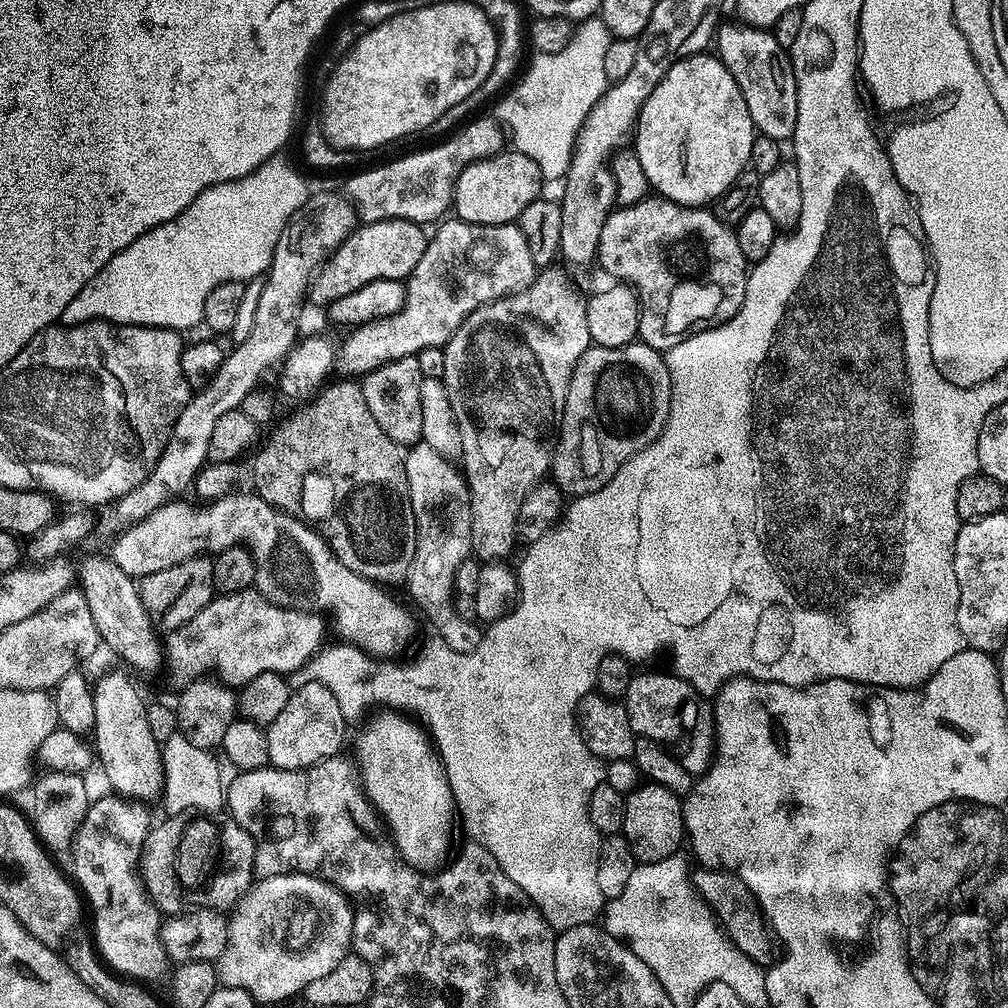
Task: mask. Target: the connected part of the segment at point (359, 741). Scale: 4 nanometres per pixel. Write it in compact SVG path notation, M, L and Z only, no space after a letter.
M396 710L381 712L384 713L374 717L356 736L354 767L358 773L358 783L376 809L377 816L386 825L390 839L396 845L396 850L404 863L425 874L432 874L449 863L452 823L455 825L458 820L456 800L452 797L448 774L444 769L443 761L440 760L436 745L432 743L431 735L415 719Z

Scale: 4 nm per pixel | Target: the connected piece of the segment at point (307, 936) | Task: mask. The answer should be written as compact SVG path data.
M287 872L281 876L266 876L257 879L252 887L248 889L247 894L231 909L228 916L228 941L226 942L226 950L222 950L220 959L215 961L218 980L223 987L241 988L246 990L261 1005L276 1004L279 1000L288 1000L291 996L299 997L303 993L306 986L310 986L310 982L314 982L318 978L330 974L330 970L334 970L338 966L338 962L342 962L342 958L349 955L352 948L352 918L354 915L353 905L350 903L349 897L341 892L327 880L321 880L319 876L308 876L305 872Z

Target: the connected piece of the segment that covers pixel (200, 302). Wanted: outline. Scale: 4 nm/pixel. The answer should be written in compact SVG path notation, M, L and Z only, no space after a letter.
M277 154L262 162L250 174L237 180L204 188L182 214L154 226L146 234L134 238L126 250L115 252L102 270L66 306L59 323L85 324L88 320L109 320L111 324L144 324L147 328L185 330L199 325L204 318L206 298L214 286L235 280L250 281L263 277L274 258L278 238L287 229L292 217L303 209L310 189L300 172Z

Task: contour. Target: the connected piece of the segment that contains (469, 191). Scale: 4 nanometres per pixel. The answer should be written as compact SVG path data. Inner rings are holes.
M503 150L496 156L475 161L458 175L451 207L457 220L471 224L510 224L519 221L530 202L541 199L539 164L517 150Z

